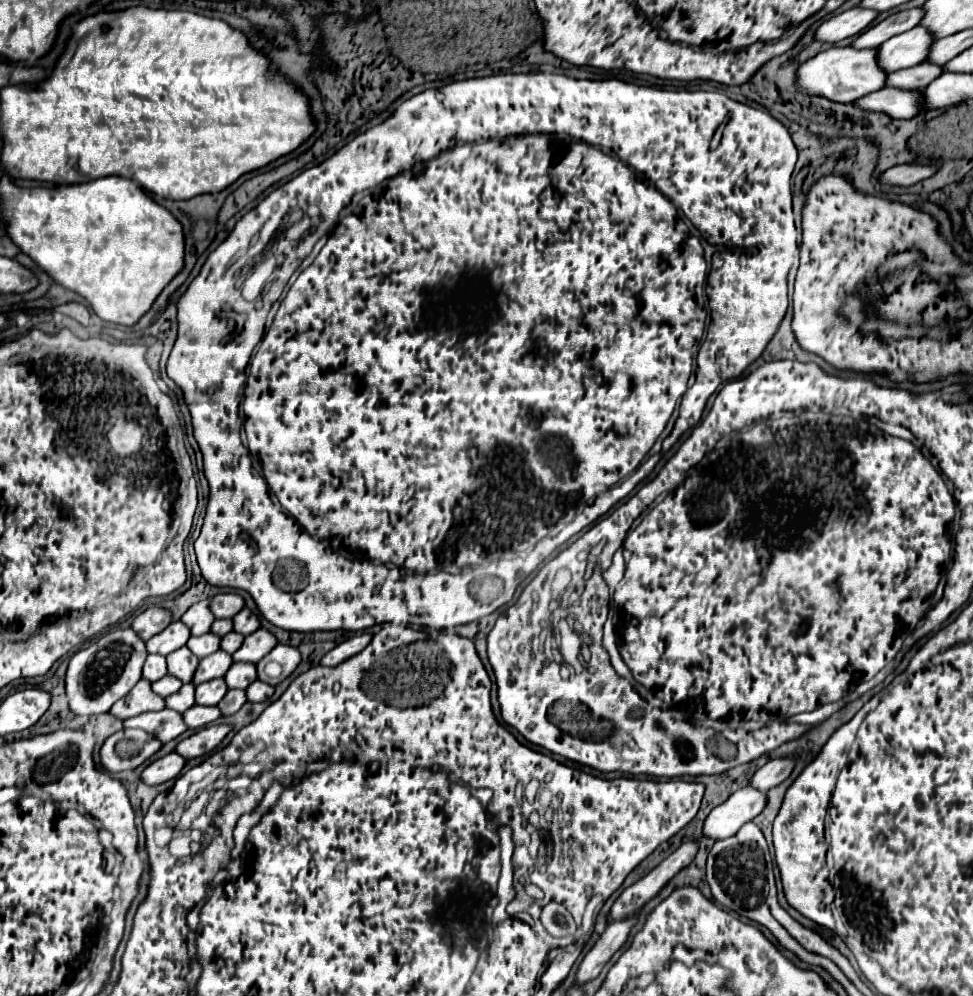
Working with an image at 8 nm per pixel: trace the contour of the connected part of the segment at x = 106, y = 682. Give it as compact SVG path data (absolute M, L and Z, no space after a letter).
M130 627L112 629L90 647L78 651L70 659L68 673L66 673L66 693L70 699L72 713L76 715L108 713L110 707L140 681L142 665L146 657L148 657L146 643Z

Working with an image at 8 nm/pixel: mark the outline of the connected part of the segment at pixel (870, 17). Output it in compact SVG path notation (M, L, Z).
M862 7L844 11L844 13L840 13L840 15L830 17L828 21L824 21L824 23L816 29L816 39L828 41L828 43L836 43L836 41L842 41L842 39L846 39L846 37L860 35L866 27L872 25L872 21L874 21L878 15L880 15L878 11L862 9Z

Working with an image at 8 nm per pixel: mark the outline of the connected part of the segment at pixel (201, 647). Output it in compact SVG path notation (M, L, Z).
M204 633L200 637L190 637L188 641L188 649L196 655L196 657L206 657L210 653L216 653L220 649L220 637L214 633Z

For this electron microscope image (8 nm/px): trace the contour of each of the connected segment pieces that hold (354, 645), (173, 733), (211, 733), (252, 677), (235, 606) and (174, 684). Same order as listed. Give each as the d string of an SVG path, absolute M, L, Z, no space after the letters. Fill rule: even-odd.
M370 633L354 635L354 637L350 637L350 639L346 639L344 643L340 643L338 647L334 647L330 653L326 653L326 655L322 657L322 665L326 665L326 667L336 667L338 663L346 661L348 657L360 653L370 641L372 641L372 635L370 635Z
M162 709L156 713L142 713L142 715L130 717L124 721L124 727L140 727L152 733L154 737L158 737L162 743L168 743L180 737L184 731L188 731L184 717L172 709Z
M220 723L220 725L210 725L204 729L198 729L196 733L188 735L186 739L182 739L176 747L176 753L180 753L186 759L194 759L194 757L202 757L212 753L222 739L232 731L232 725Z
M234 663L226 673L226 683L230 689L246 689L258 679L254 663Z
M218 593L216 597L212 597L212 613L216 615L216 619L222 619L222 617L234 617L236 613L242 611L244 607L244 599L238 595L238 593Z
M164 675L162 679L158 679L158 681L152 683L152 689L158 695L162 695L162 697L168 697L168 695L176 693L180 687L182 687L182 681L176 679L176 677L172 677L172 675Z

